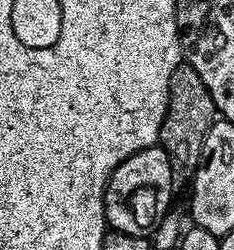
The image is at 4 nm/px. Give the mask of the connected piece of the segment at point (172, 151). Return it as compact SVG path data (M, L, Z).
M185 63L178 65L176 71L172 71L170 98L160 127L158 145L166 152L171 167L179 174L193 174L202 158L204 135L208 135L215 120L214 100L208 87L204 87L204 79L200 79L200 75L196 75L192 66Z

